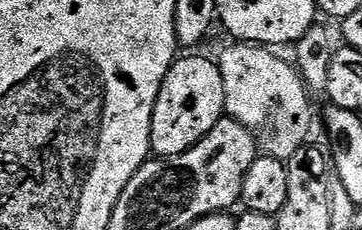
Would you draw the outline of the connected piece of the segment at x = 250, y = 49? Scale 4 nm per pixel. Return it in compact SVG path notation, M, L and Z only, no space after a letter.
M235 43L217 57L224 80L224 112L262 136L268 146L267 153L276 159L289 161L302 146L312 128L312 105L302 75L278 58L271 49L251 43Z

